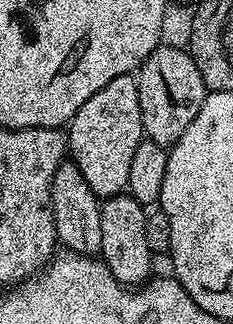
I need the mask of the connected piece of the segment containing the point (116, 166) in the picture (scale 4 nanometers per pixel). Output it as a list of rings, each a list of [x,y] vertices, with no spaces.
[[[136,75],[117,76],[117,80],[109,80],[101,92],[93,92],[93,96],[89,96],[89,100],[77,108],[65,133],[70,161],[75,163],[81,176],[85,176],[85,184],[93,188],[95,197],[106,200],[124,193],[129,168],[133,164],[133,152],[137,152],[137,144],[145,141]]]

